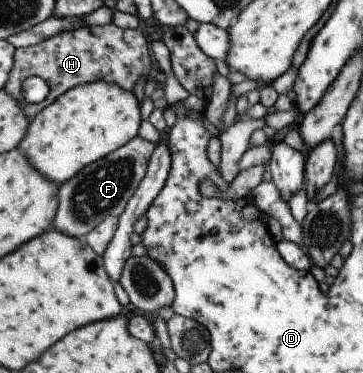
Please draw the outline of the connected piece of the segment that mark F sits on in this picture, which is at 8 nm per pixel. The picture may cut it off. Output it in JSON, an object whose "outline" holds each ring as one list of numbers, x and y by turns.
{"outline":[[137,136,121,149,90,163,70,181,61,185,58,200,59,205,63,203,63,207,59,207,59,213,55,217,55,229,70,236,81,237,98,228,107,218,119,218,123,215,140,183,145,179,150,159,157,146,157,143]]}

